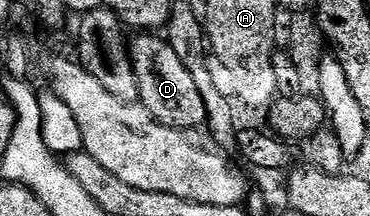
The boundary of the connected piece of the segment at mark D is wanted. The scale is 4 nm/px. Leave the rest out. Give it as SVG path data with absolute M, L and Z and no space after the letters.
M137 33L129 43L129 59L133 63L133 72L137 82L137 99L165 127L173 127L177 131L204 128L205 106L199 88L191 78L191 73L179 61L175 49L171 49L168 38L157 33Z

